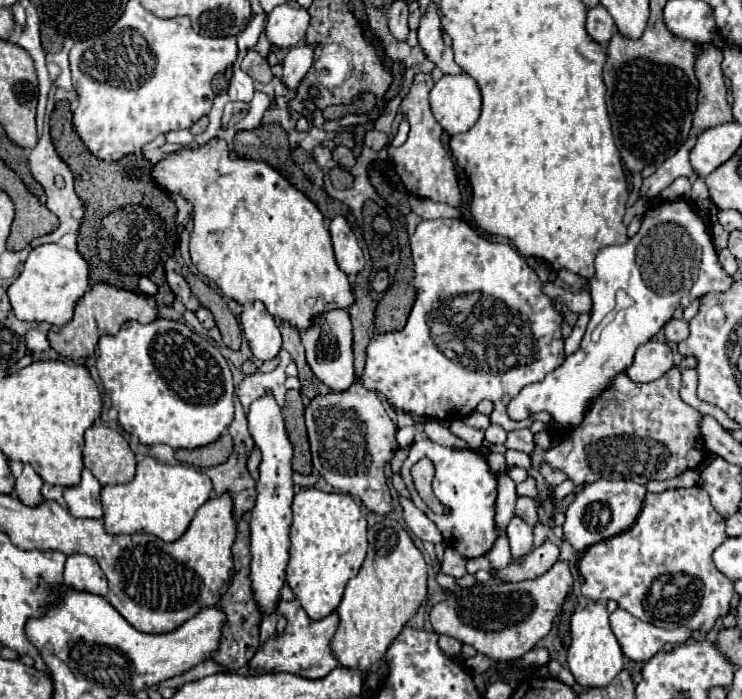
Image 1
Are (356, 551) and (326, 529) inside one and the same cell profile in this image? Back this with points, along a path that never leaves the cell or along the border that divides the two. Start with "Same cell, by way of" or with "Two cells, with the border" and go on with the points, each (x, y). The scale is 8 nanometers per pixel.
Same cell, by way of (351, 545), (344, 549)

